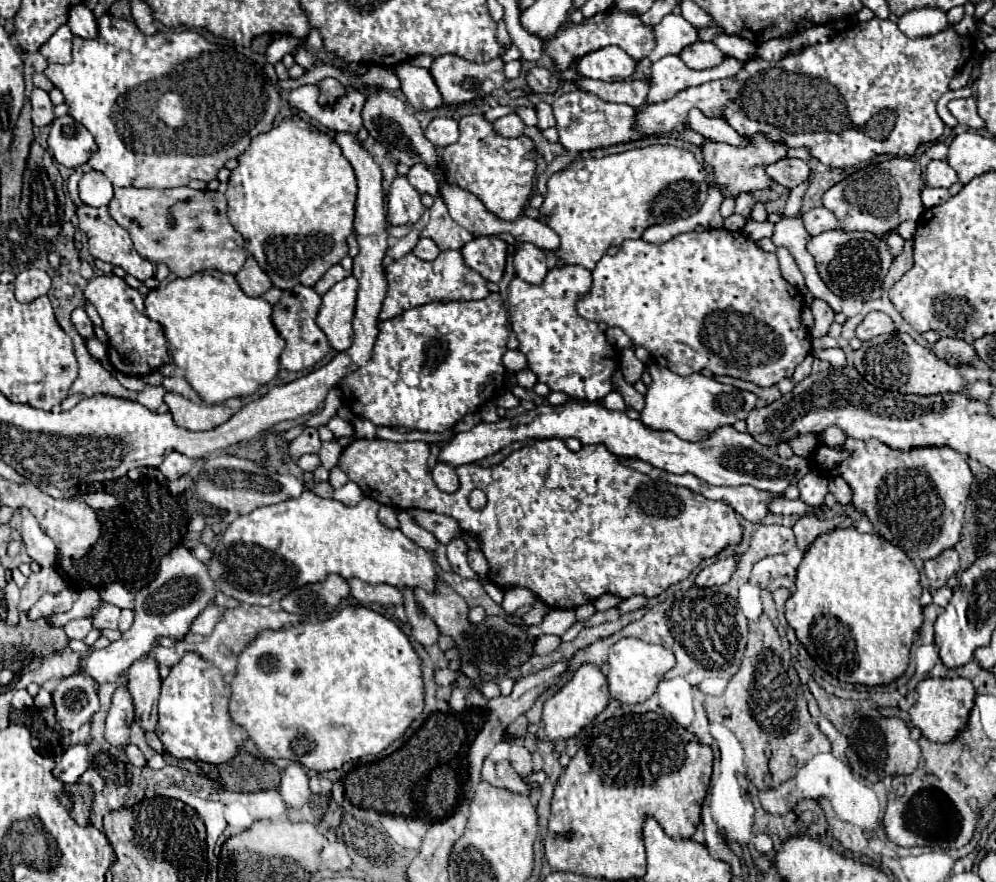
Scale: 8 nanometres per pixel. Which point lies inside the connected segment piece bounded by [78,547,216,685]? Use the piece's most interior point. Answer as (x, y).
(183, 588)

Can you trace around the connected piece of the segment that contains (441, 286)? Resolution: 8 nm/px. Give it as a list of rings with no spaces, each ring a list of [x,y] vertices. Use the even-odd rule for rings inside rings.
[[[442,251],[434,261],[422,261],[416,255],[408,253],[402,259],[394,261],[390,267],[386,267],[386,281],[388,291],[386,299],[382,303],[380,321],[392,319],[402,315],[404,311],[412,307],[420,307],[430,301],[472,301],[472,299],[484,299],[486,293],[486,279],[466,267],[460,251]]]

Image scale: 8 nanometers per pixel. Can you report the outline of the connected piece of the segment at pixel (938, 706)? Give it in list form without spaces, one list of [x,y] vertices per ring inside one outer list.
[[[928,677],[928,679],[920,681],[916,685],[916,689],[912,689],[906,695],[908,705],[910,705],[908,715],[910,715],[912,725],[918,727],[924,737],[928,737],[930,741],[936,741],[936,743],[946,743],[946,741],[952,741],[956,737],[958,729],[962,729],[966,725],[968,713],[974,705],[974,697],[976,697],[976,691],[968,679]]]

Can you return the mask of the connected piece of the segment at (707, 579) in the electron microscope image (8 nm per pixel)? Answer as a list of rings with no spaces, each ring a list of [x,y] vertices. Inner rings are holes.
[[[730,555],[726,559],[720,559],[706,569],[702,569],[696,577],[696,585],[700,587],[712,587],[712,585],[724,585],[730,581],[730,575],[734,575],[734,567],[738,563],[738,555]]]

